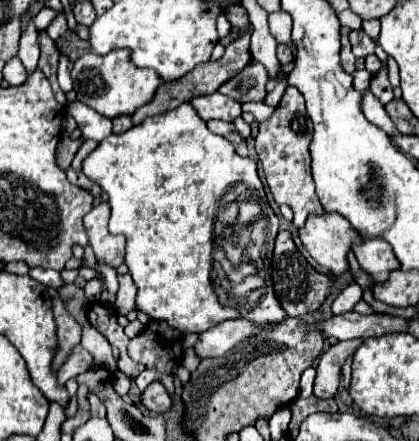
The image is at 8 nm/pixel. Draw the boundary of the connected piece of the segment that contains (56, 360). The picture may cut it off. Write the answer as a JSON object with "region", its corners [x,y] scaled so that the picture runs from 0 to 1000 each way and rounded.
{"region":[[[126,678],[126,719],[136,732],[136,773],[141,773],[126,810],[126,841],[136,846],[141,832],[155,823],[155,814],[165,810],[165,800],[193,778],[193,741],[174,719],[165,719],[150,683],[141,678]]]}

